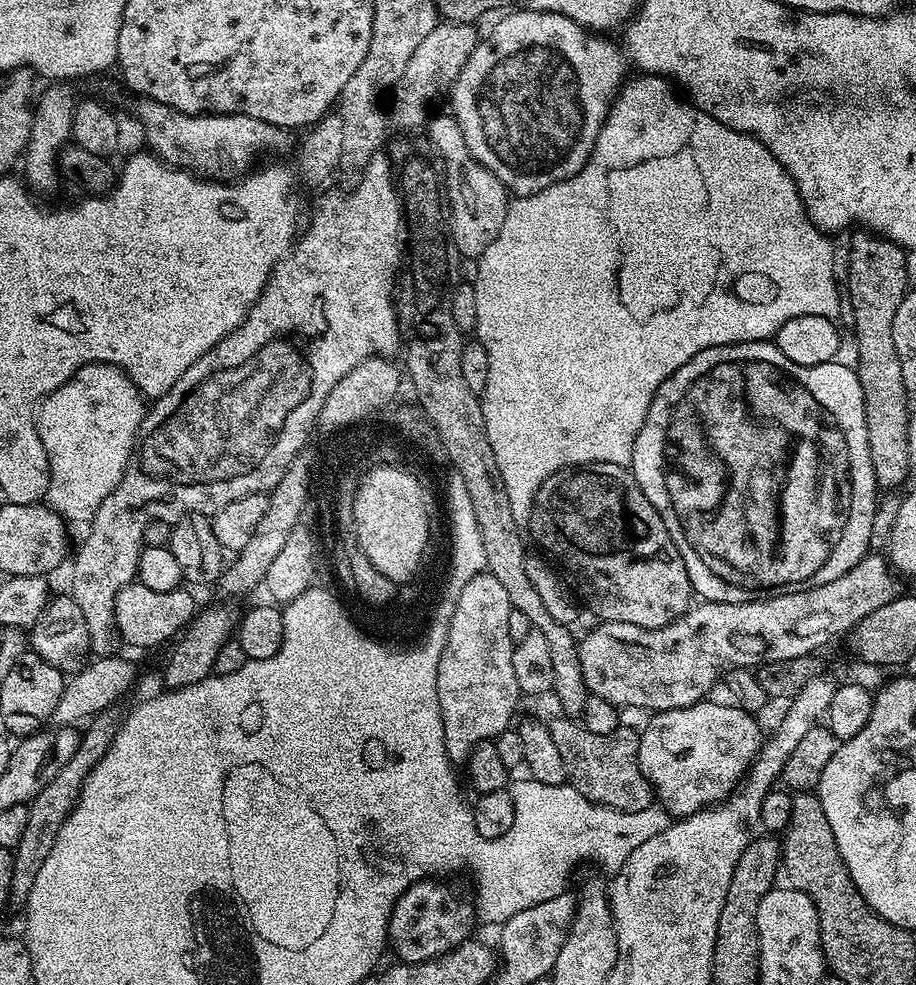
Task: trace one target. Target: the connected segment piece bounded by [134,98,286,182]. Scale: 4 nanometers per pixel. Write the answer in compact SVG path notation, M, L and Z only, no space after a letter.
M141 98L137 102L134 115L145 127L147 147L164 163L171 164L173 168L183 168L193 176L217 182L231 182L243 177L253 167L252 159L255 156L260 156L271 148L282 147L286 136L285 129L242 114L186 114L147 98Z

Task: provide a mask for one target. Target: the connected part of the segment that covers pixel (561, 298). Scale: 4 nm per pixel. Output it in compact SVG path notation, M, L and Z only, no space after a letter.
M636 74L636 77L631 80L632 77L621 87L616 99L612 101L612 106L608 109L608 116L604 119L603 126L600 127L596 145L586 166L582 166L582 170L578 170L578 174L557 184L546 186L546 190L538 190L529 196L516 196L508 205L506 222L502 222L502 230L498 230L498 238L494 238L494 242L490 242L490 246L486 246L486 250L478 258L478 278L474 283L476 301L478 302L478 318L474 336L475 339L482 342L482 346L486 346L486 354L490 354L490 382L486 382L486 390L482 393L484 421L486 422L486 434L490 438L490 446L494 450L494 458L498 462L498 470L504 479L506 494L510 498L510 506L512 511L517 514L531 513L532 499L540 489L540 483L558 470L585 464L631 465L632 447L636 441L636 435L640 433L640 428L644 425L644 419L650 410L650 402L654 398L654 394L662 386L665 378L675 374L682 366L686 366L686 362L690 362L690 358L694 358L694 354L714 346L723 346L723 344L745 344L751 340L768 340L775 337L782 322L790 322L790 318L798 318L802 314L818 314L829 318L841 315L838 280L836 280L835 270L832 269L832 244L828 241L831 239L821 232L806 214L804 202L800 199L796 189L796 183L790 178L786 169L780 165L778 158L774 158L774 154L770 154L770 150L762 147L751 134L727 128L722 122L718 122L713 116L706 114L701 108L697 108L695 104L685 99L665 77Z

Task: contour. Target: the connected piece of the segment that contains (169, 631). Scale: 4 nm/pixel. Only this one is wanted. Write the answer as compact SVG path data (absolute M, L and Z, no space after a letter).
M139 582L126 585L116 596L116 627L120 630L121 641L136 648L156 648L179 637L198 611L195 598L184 591L183 587L165 592L150 590Z

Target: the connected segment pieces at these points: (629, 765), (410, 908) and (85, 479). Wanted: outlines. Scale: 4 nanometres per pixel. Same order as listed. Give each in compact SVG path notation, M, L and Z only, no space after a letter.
M563 714L553 716L547 721L547 726L550 738L554 738L554 743L562 754L562 762L566 762L568 780L572 788L578 790L578 794L595 804L605 804L614 810L633 812L653 807L652 784L642 774L638 762L640 732L637 729L621 726L610 734L594 734L586 730L583 723Z
M440 878L419 880L410 885L392 907L388 919L388 943L397 961L421 964L447 952L452 952L462 941L473 935L474 904L460 892L455 892Z
M83 364L65 384L39 401L34 419L38 438L42 440L42 446L48 455L46 500L65 521L91 521L98 506L102 506L105 498L116 489L123 478L128 459L132 457L145 411L145 397L137 390L127 372L114 364Z

